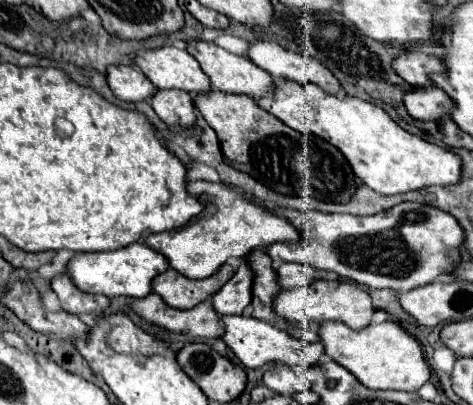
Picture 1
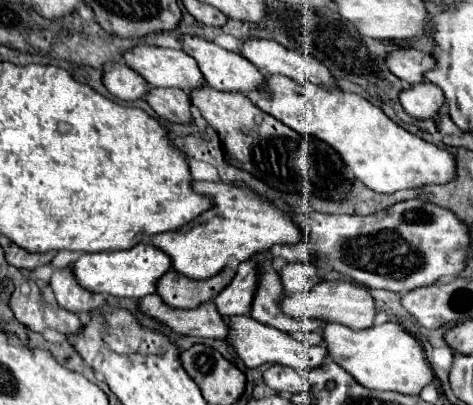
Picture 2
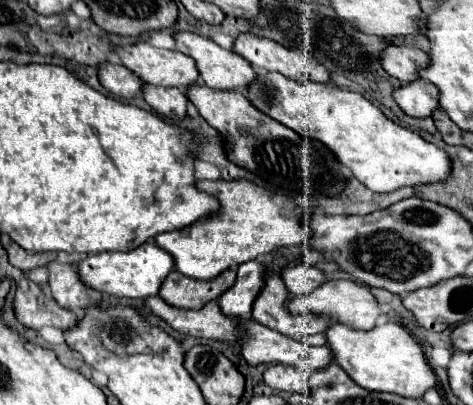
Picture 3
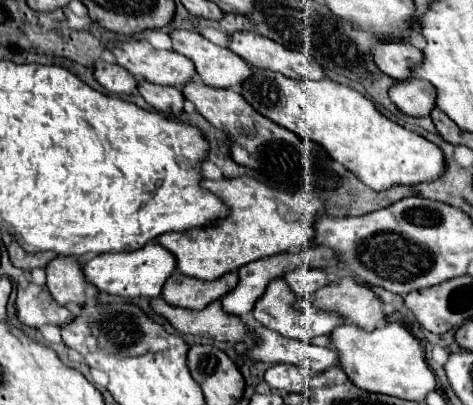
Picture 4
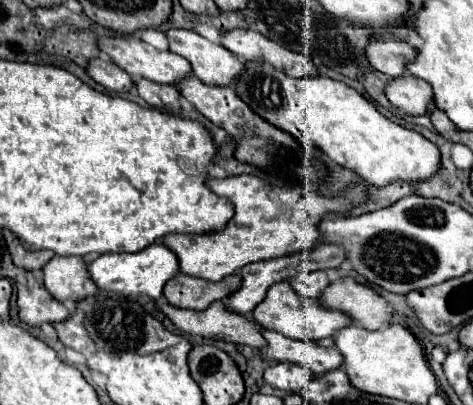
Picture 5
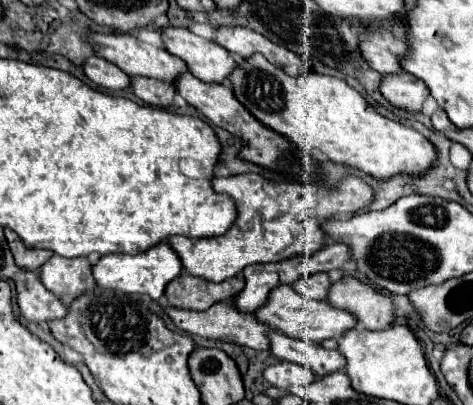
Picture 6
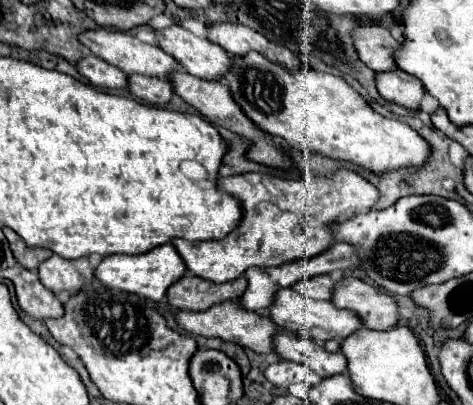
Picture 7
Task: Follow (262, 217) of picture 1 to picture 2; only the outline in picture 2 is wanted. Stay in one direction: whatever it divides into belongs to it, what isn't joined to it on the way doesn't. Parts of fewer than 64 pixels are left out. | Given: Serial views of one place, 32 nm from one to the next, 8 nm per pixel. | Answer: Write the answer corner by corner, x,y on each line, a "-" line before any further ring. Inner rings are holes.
192,182
192,190
216,202
214,208
206,212
206,222
192,222
180,230
150,238
154,248
164,250
164,254
172,258
172,268
188,278
204,280
220,272
230,258
242,262
258,252
270,250
274,244
298,244
304,238
300,228
296,228
282,208
256,196
256,192
248,192
248,188
224,182

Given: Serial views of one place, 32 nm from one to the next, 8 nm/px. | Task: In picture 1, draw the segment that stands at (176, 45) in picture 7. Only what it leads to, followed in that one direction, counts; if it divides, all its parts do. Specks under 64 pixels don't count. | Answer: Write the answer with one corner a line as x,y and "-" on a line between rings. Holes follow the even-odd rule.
200,40
188,42
186,50
200,62
202,70
210,76
214,90
220,90
226,94
246,94
250,98
262,98
262,96
274,92
274,78
268,72
264,72
262,68
258,68
256,64
252,64
252,60
248,60
244,56
232,54
216,44
208,44
208,42
200,42

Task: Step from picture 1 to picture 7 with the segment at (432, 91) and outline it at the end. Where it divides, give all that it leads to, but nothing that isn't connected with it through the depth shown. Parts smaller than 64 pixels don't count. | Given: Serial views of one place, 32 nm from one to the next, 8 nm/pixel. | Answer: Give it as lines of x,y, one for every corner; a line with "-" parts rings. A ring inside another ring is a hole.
400,70
378,74
376,86
384,100
408,110
420,110
420,102
426,96
426,88
416,80
416,76
408,76
408,72

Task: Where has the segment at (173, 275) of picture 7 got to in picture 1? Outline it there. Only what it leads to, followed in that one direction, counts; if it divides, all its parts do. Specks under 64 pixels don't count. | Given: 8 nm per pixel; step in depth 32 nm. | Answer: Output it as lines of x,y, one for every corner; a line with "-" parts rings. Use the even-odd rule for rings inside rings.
142,242
128,244
120,250
110,252
90,252
90,254
74,254
66,264
66,274
72,282
86,294
104,294
104,296
130,296
142,298
152,292
150,282
154,276
162,274
168,268
166,258
152,250

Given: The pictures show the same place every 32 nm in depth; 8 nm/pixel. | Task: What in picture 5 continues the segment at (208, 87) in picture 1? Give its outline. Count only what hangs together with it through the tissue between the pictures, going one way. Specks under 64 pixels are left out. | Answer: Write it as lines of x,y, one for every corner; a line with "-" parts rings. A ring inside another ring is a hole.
128,36
128,38
100,38
98,44
100,44
102,52
106,52
120,68
130,72
130,76
134,80
148,78
158,84
180,86
180,82
192,74
192,64
188,64
188,60
184,60
184,56
174,54
170,50
156,50
154,46
150,46
142,40
136,40
132,36

